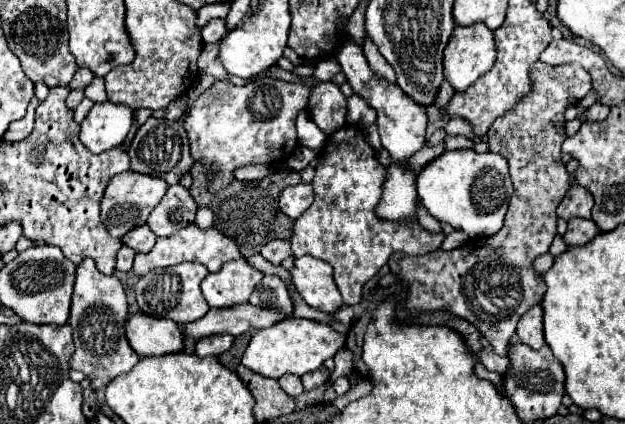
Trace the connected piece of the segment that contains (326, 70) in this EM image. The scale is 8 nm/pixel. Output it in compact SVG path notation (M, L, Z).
M324 58L324 60L318 60L314 76L316 76L318 80L322 80L322 82L328 82L328 80L332 80L338 72L342 72L338 60L336 60L336 58L330 58L330 60Z

